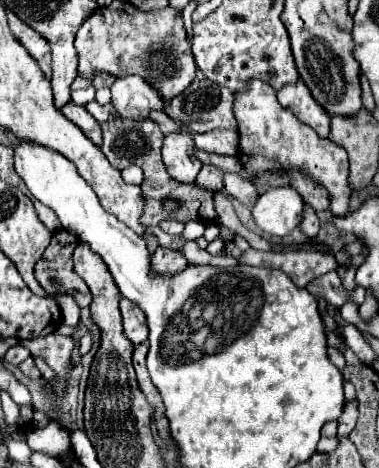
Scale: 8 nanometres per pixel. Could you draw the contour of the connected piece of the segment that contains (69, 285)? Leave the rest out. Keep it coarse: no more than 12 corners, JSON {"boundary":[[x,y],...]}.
{"boundary":[[60,229],[34,267],[38,283],[80,307],[92,293],[72,269],[78,237]]}

